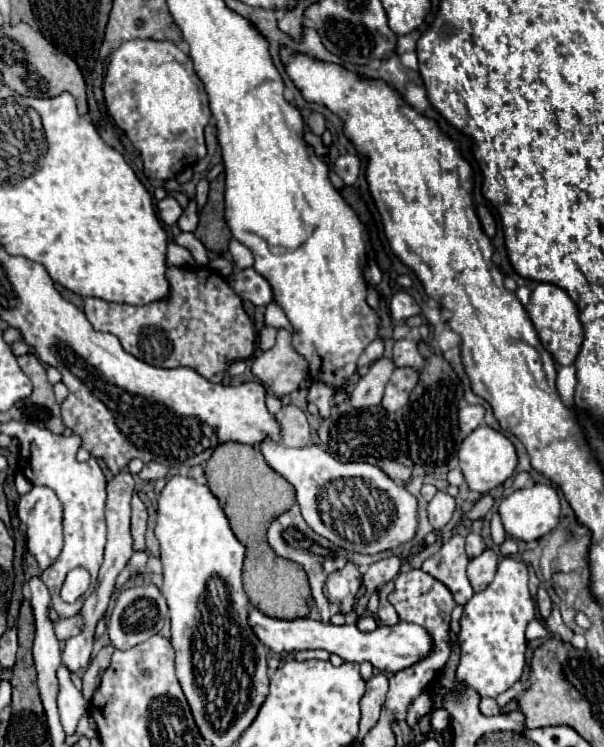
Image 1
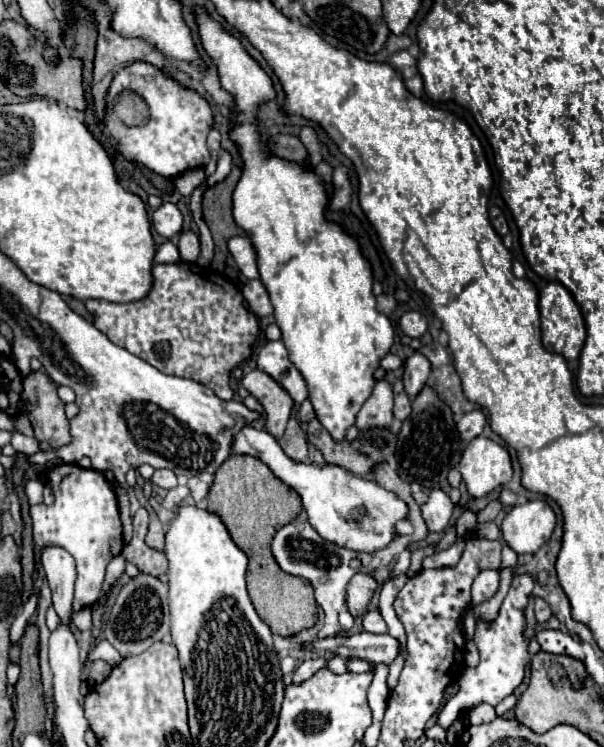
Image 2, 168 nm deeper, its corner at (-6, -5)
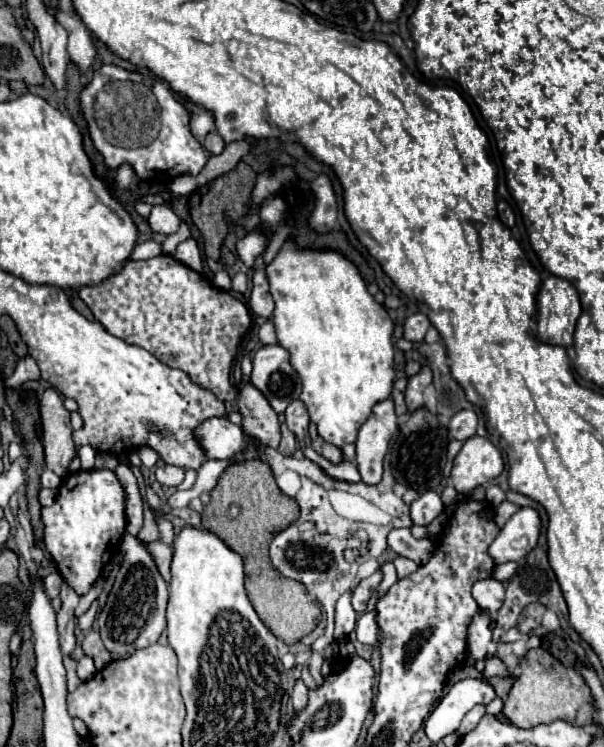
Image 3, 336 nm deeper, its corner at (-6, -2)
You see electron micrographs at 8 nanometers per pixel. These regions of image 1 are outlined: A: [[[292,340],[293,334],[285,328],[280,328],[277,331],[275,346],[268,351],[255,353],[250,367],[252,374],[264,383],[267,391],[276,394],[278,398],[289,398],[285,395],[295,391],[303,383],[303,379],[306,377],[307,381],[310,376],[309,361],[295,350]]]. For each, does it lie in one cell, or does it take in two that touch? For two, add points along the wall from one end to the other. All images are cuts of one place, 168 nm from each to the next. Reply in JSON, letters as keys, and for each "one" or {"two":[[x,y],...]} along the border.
{"A":"one"}

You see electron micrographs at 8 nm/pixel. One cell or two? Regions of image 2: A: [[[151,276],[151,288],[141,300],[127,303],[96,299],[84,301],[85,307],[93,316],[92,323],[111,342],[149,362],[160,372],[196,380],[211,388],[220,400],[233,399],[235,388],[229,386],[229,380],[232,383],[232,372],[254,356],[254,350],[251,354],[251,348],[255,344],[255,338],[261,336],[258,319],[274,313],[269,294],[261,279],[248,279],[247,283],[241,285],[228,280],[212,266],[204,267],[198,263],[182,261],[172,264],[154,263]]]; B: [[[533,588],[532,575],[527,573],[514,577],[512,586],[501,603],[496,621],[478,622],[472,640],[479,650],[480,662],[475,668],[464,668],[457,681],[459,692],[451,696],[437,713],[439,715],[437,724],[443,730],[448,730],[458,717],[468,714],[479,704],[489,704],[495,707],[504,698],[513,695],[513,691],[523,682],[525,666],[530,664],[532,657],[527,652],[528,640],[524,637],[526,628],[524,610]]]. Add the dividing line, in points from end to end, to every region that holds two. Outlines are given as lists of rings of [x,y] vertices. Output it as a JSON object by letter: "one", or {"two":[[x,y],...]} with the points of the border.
{"A":{"two":[[241,285],[239,289],[246,306],[258,318]]},"B":"one"}

